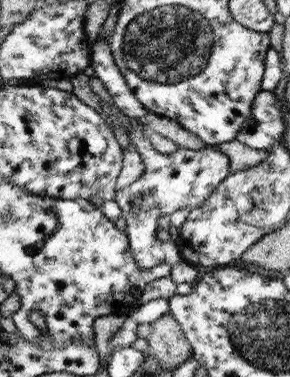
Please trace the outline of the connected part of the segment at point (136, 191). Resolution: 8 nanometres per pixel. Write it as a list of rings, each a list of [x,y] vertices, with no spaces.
[[[135,120],[135,125],[130,130],[130,140],[131,146],[140,154],[145,165],[145,170],[138,181],[125,188],[117,189],[114,201],[119,205],[123,218],[127,222],[125,231],[131,242],[132,253],[135,255],[136,261],[142,269],[153,268],[155,265],[165,263],[168,263],[169,266],[181,264],[183,258],[178,250],[180,244],[172,240],[170,242],[163,242],[156,236],[156,233],[159,231],[157,220],[164,214],[173,214],[173,212],[181,210],[181,208],[192,210],[203,204],[213,194],[217,185],[231,173],[228,167],[229,157],[223,154],[218,148],[214,148],[214,145],[207,145],[207,147],[199,150],[179,148],[173,156],[161,154],[158,150],[154,149],[148,136],[144,136],[144,132],[137,125],[137,120]]]

